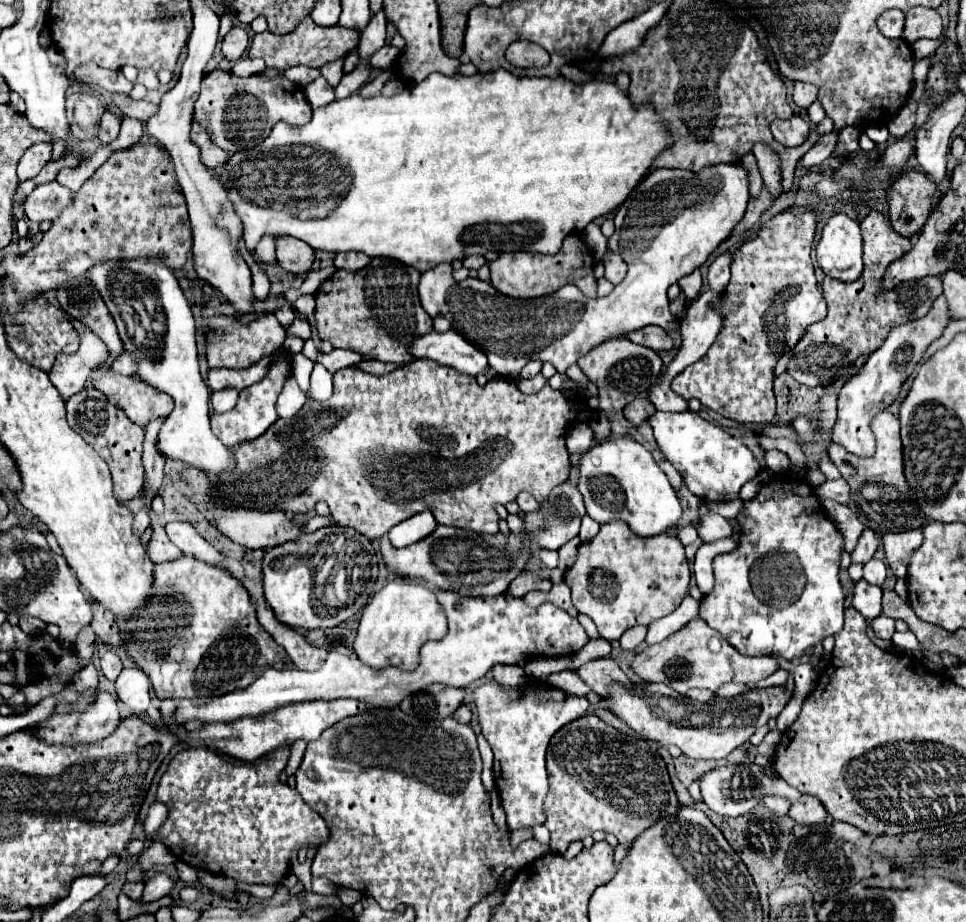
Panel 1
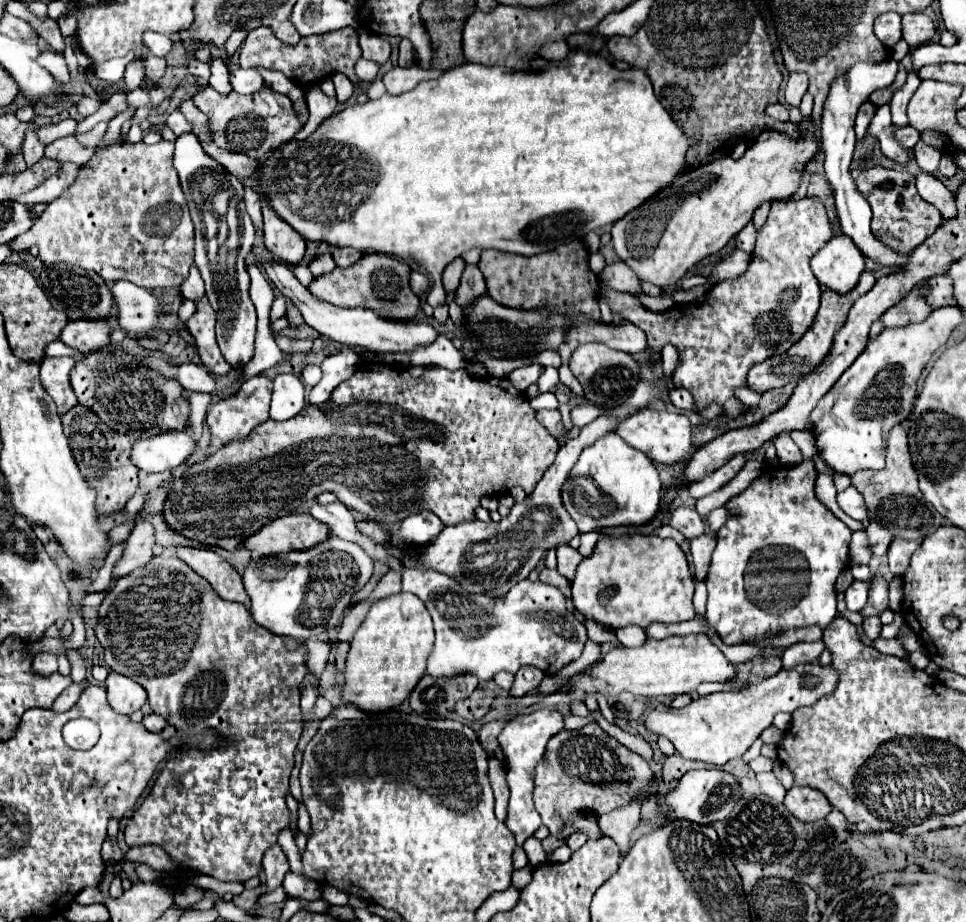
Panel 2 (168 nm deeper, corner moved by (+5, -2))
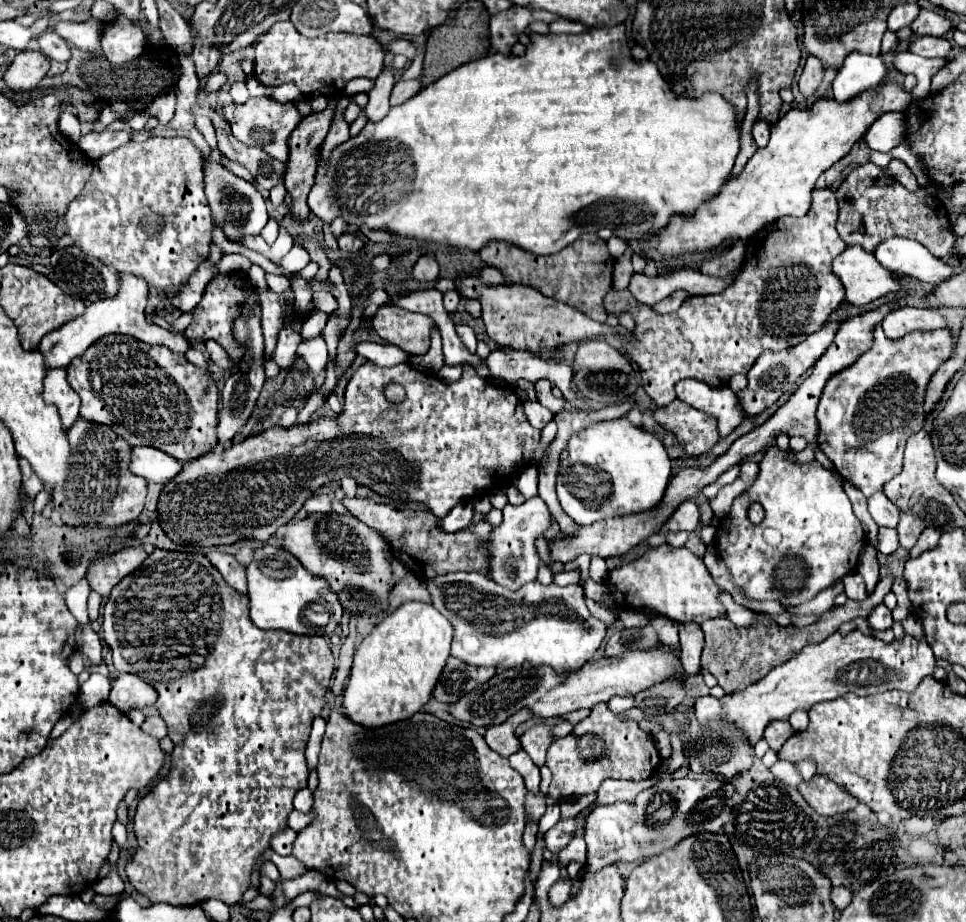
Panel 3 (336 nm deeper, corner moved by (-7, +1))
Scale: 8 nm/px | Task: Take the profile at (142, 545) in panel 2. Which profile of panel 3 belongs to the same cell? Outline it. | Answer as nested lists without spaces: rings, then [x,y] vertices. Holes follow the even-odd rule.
[[[144,546],[136,548],[124,548],[114,554],[92,558],[86,580],[90,582],[90,588],[96,590],[100,596],[110,596],[110,590],[128,574],[132,574],[144,560],[146,560]]]

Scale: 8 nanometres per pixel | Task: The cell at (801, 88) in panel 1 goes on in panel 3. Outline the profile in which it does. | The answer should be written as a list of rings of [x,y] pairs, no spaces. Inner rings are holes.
[[[808,56],[806,64],[804,64],[804,72],[798,80],[798,86],[800,86],[800,92],[810,98],[814,96],[814,92],[818,90],[820,82],[822,82],[822,76],[824,76],[824,66],[822,62],[816,58],[816,56]]]

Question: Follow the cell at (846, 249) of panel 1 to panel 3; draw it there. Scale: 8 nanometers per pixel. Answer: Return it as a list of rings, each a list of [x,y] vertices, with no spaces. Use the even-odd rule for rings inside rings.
[[[848,246],[834,260],[832,270],[842,280],[846,288],[846,300],[852,306],[864,306],[882,296],[904,290],[900,280],[894,278],[894,272],[884,268],[874,254],[868,254],[862,248]]]

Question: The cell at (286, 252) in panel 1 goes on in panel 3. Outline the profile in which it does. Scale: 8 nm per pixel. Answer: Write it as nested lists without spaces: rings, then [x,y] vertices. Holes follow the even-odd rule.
[[[330,98],[328,102],[328,108],[324,112],[314,112],[306,118],[302,118],[302,122],[296,126],[296,132],[292,132],[292,138],[290,138],[290,156],[288,156],[288,162],[286,162],[286,192],[292,194],[294,198],[294,204],[292,204],[292,212],[296,218],[300,220],[306,220],[310,210],[306,206],[306,196],[314,184],[314,174],[316,174],[316,168],[318,168],[318,150],[328,134],[328,126],[332,122],[332,116],[334,116],[334,106],[336,106],[338,98]]]

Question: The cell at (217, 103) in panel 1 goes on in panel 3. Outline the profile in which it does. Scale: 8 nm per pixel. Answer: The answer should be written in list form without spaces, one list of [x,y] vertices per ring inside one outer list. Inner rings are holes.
[[[252,98],[242,106],[238,106],[238,104],[224,106],[224,116],[232,126],[232,134],[240,142],[244,142],[246,146],[258,146],[258,148],[266,150],[272,158],[282,160],[282,162],[288,160],[288,138],[302,120],[302,116],[298,114],[298,110],[292,102],[278,104],[270,98]]]

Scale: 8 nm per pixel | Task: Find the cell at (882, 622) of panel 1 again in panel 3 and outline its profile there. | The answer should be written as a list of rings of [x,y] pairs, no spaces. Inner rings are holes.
[[[878,604],[878,606],[870,612],[868,622],[872,624],[874,630],[886,630],[886,628],[892,626],[892,614],[890,614],[890,610],[888,610],[884,604]]]

